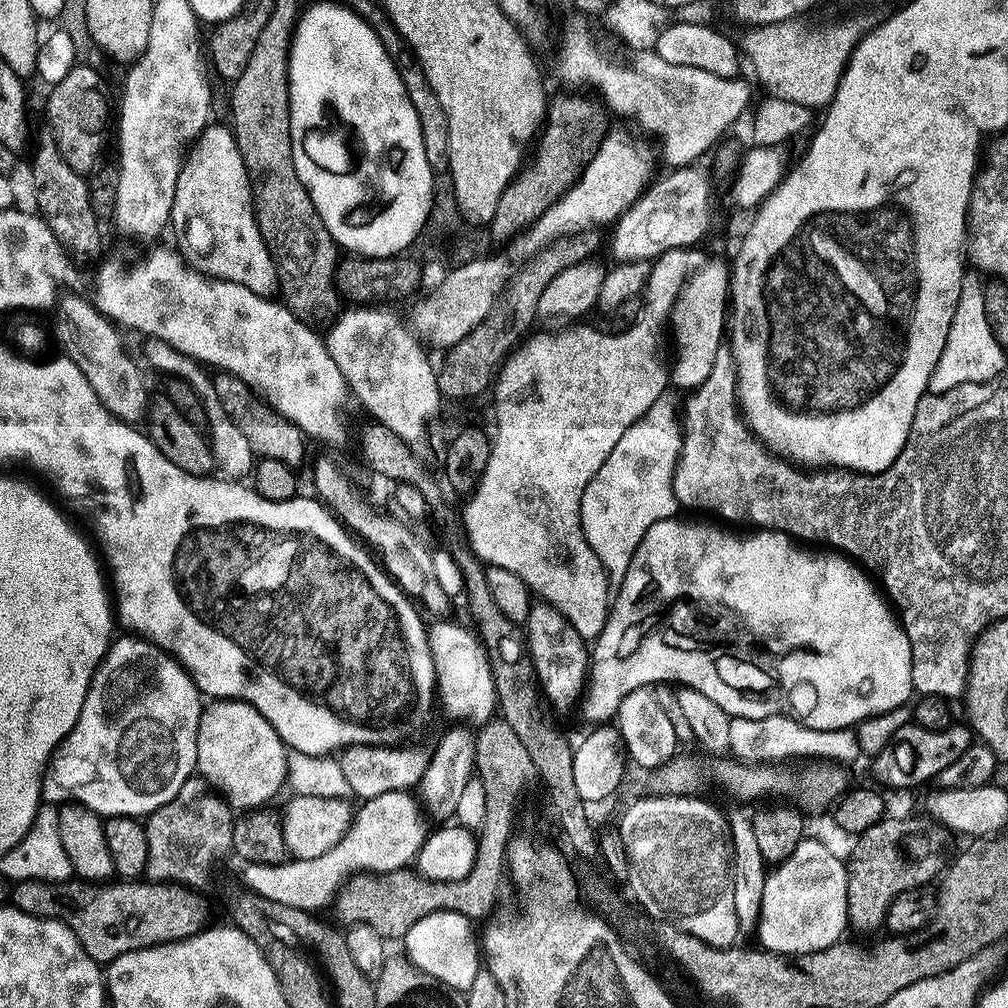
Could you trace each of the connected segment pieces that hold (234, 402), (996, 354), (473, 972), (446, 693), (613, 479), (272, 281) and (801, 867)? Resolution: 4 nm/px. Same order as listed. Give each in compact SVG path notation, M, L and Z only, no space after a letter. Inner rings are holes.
M220 374L215 377L214 381L223 409L241 428L255 455L260 460L284 462L286 466L299 469L300 463L308 456L307 446L309 447L300 427L297 424L291 424L284 416L278 415L272 407L257 396L246 382L242 382L237 376Z
M968 274L964 277L962 298L958 302L958 310L954 314L954 322L950 330L950 338L946 342L946 350L942 350L942 358L930 378L929 393L941 396L958 386L990 382L998 376L1005 375L1004 356L1006 349L994 336L994 330L986 318L986 298L984 284L979 275Z
M457 912L430 914L430 918L422 918L422 922L418 922L418 926L414 926L414 930L410 930L410 934L404 937L402 947L405 950L403 951L406 953L407 960L418 970L430 974L430 978L438 978L438 982L442 982L445 988L453 993L467 994L482 971L482 944L478 939L478 932L476 936L472 928L475 928L473 921Z
M436 620L429 627L429 644L437 673L437 697L440 706L443 706L445 712L456 720L464 720L469 717L468 719L476 723L482 717L485 722L489 723L489 721L495 719L499 711L491 658L481 639L472 630L471 633L453 622L452 620Z
M668 398L660 400L626 432L625 437L614 448L613 454L610 454L606 465L598 472L583 495L583 532L594 554L608 572L608 595L614 600L620 593L625 576L630 570L630 563L643 538L658 522L673 519L680 508L673 493L673 478L684 445L683 427L679 413L676 414L670 400Z
M209 126L205 128L204 133L196 139L195 144L192 145L185 161L182 174L178 178L178 194L174 194L174 210L172 211L172 223L170 225L171 231L176 231L176 240L178 245L178 251L197 272L203 272L205 276L213 280L225 280L229 286L237 284L243 288L249 288L254 294L268 298L273 294L272 291L277 291L278 277L276 274L276 264L272 260L270 250L266 246L266 242L262 238L260 233L260 227L256 221L256 207L252 201L252 183L248 177L248 171L246 170L246 162L242 158L242 150L238 150L238 142L236 141L236 133L231 127L225 126L225 128L215 128L215 126Z
M805 838L794 854L786 861L775 865L765 882L762 897L761 918L758 939L769 952L777 956L795 958L809 956L815 952L824 952L845 939L844 931L849 931L848 919L848 866L847 863L834 858L825 846L813 838Z

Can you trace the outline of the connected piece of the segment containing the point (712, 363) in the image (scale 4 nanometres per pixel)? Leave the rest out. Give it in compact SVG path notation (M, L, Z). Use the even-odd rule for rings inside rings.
M722 260L707 261L693 275L670 317L672 331L676 336L670 382L674 388L678 387L685 392L695 392L715 375L723 353L722 342L726 340L730 314L732 270L729 263Z

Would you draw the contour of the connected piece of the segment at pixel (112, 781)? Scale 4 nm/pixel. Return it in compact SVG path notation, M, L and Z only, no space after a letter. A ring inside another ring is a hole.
M124 634L124 637L122 636L113 643L112 648L106 654L106 658L100 663L96 677L92 679L92 685L86 698L86 706L82 706L82 718L78 718L78 726L74 726L70 735L60 743L60 749L53 754L52 761L48 764L48 769L44 775L44 795L42 797L45 805L81 804L94 810L102 818L115 818L117 816L147 818L154 815L158 810L162 810L162 806L174 802L174 798L178 798L178 790L182 790L182 786L186 786L186 782L197 775L199 726L206 709L205 697L200 693L198 686L187 670L158 645L152 644L136 634Z

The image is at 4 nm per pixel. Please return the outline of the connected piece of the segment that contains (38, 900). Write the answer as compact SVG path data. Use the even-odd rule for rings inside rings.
M79 878L63 882L21 880L11 889L10 904L31 916L61 920L74 930L86 954L96 964L107 966L126 954L199 935L209 923L208 908L200 896L199 891L179 884L108 882L101 886Z

